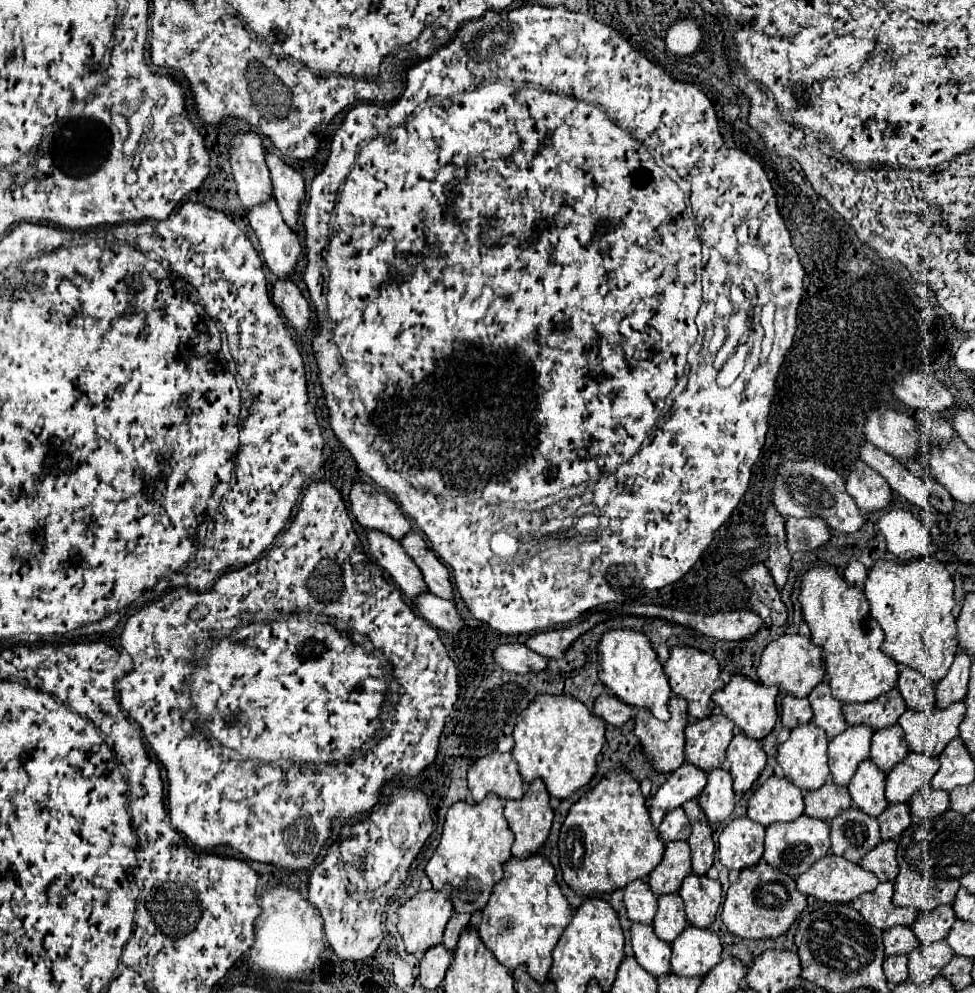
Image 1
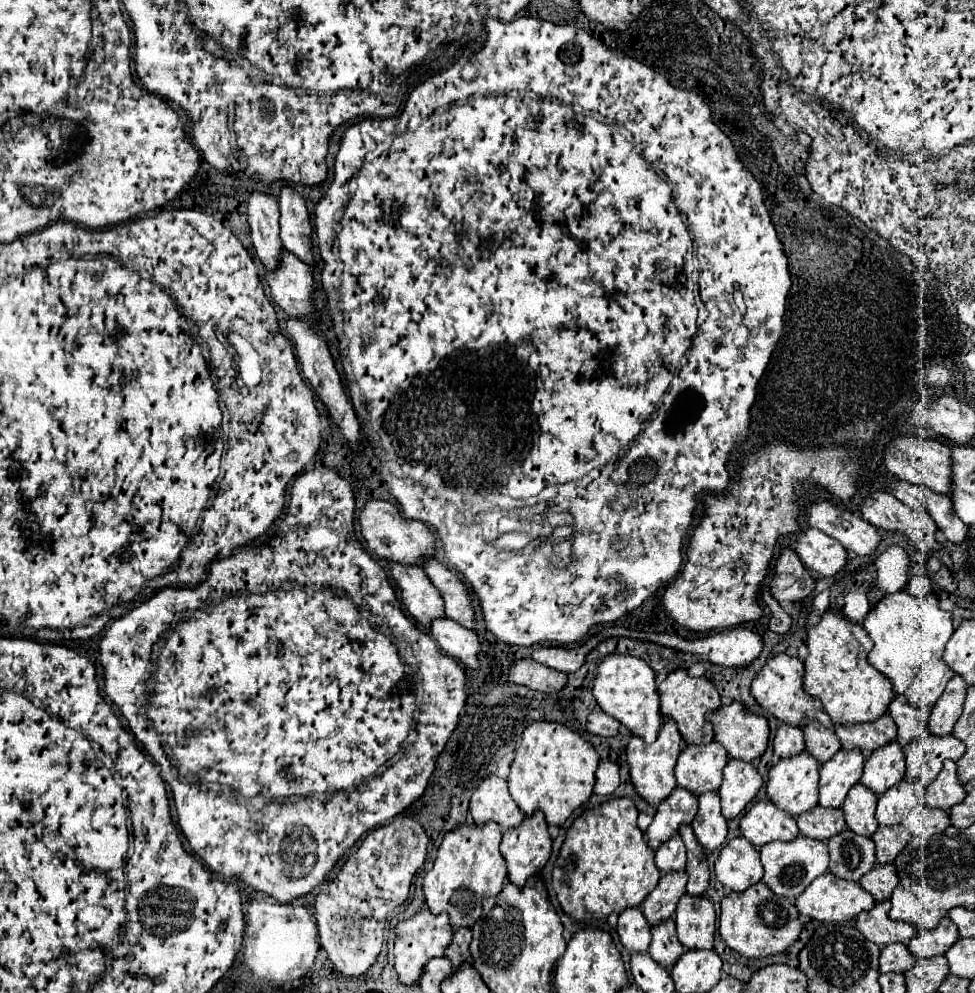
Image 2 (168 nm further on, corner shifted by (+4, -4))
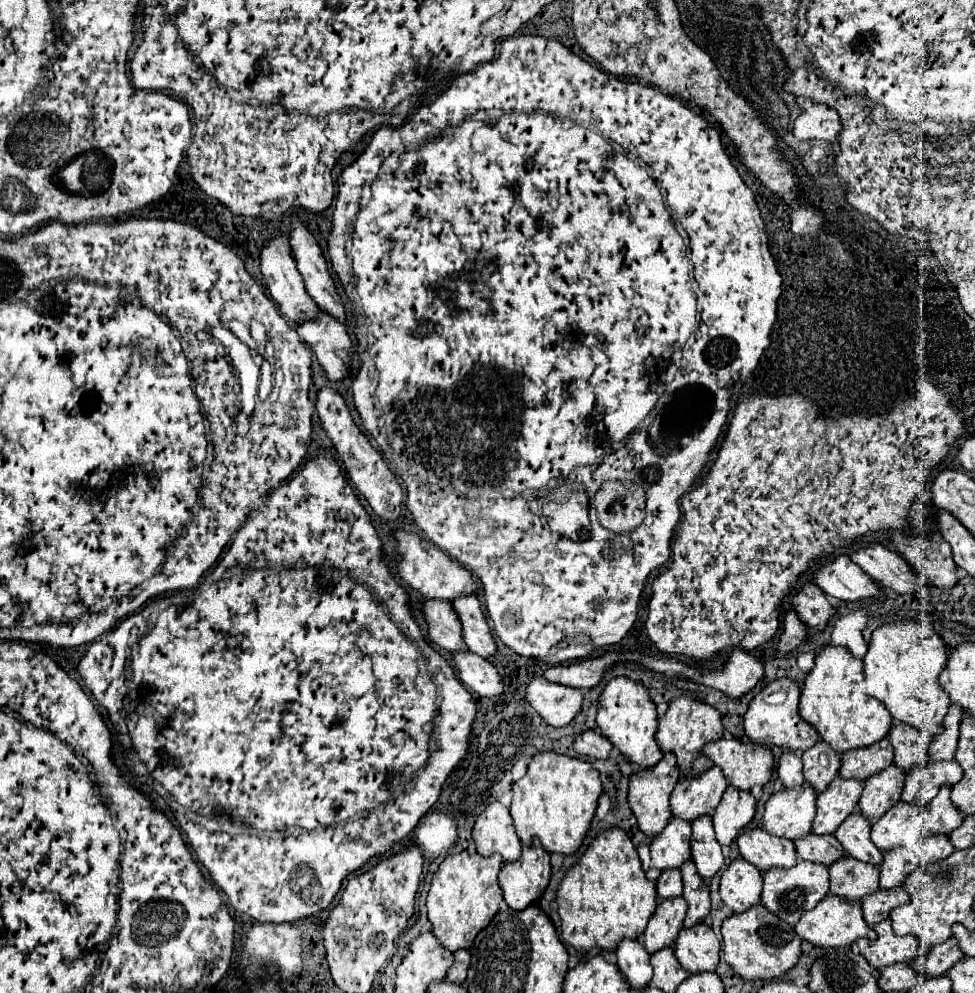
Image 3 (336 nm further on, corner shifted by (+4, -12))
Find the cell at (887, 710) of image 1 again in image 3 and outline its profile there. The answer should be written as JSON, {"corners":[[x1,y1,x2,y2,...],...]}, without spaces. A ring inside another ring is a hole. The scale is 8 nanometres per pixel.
{"corners":[[884,737,868,747,842,753,840,775,846,779,854,777,854,779,864,781,870,775,886,769,892,763,892,757,894,757,894,749,892,749,890,741]]}

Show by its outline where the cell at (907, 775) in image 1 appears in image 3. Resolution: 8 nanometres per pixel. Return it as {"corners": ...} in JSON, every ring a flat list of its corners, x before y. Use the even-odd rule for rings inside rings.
{"corners":[[898,801,890,811,886,811,874,825,872,825,872,841,880,851,894,849,898,845,907,845,907,850,902,847,902,855,910,863,910,867,923,866,926,861,924,853,924,837,929,834,922,829,924,819,920,811,924,807,916,807,914,803]]}

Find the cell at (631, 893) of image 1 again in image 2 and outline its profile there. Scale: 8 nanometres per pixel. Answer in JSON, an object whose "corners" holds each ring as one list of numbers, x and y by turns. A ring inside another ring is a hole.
{"corners":[[626,909,618,917,618,937,620,943,630,953,646,953,650,945,650,927,644,921,644,915,640,909]]}

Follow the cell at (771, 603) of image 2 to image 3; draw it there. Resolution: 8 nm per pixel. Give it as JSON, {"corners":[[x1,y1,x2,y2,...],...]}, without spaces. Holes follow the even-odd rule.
{"corners":[[792,609,786,611,784,629,782,629,782,635,780,635,780,641,778,641,778,651,782,651,782,653,794,651,806,639,806,635,808,635,806,625,800,623,798,615]]}

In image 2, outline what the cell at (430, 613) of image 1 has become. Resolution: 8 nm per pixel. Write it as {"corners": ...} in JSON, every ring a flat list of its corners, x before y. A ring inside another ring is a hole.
{"corners":[[446,617,432,621,430,629,432,629,432,635,438,641,440,649,446,655,456,657,466,669,472,669,472,671,480,669,480,661,478,661,480,641,474,631,464,629,462,625,448,621]]}

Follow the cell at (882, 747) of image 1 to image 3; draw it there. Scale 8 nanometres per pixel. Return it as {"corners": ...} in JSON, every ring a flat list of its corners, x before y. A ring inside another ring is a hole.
{"corners":[[890,765,888,769,868,777,864,781,864,791,860,797,860,811,864,817,876,821,888,811,896,801,900,801,900,793,904,787,904,773,898,765]]}

